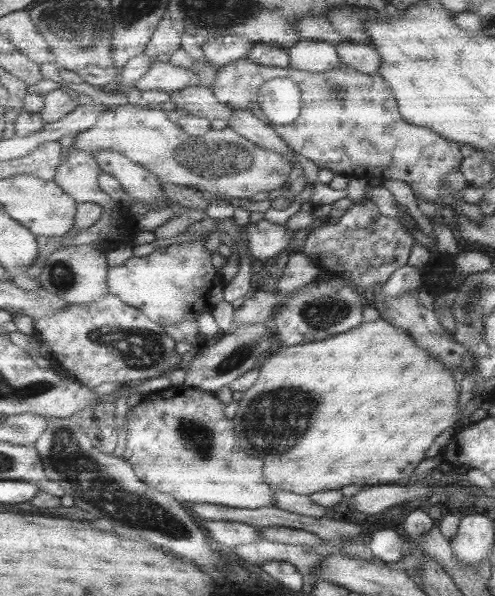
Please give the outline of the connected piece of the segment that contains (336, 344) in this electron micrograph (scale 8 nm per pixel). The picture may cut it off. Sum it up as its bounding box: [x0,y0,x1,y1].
[233,318,459,495]

